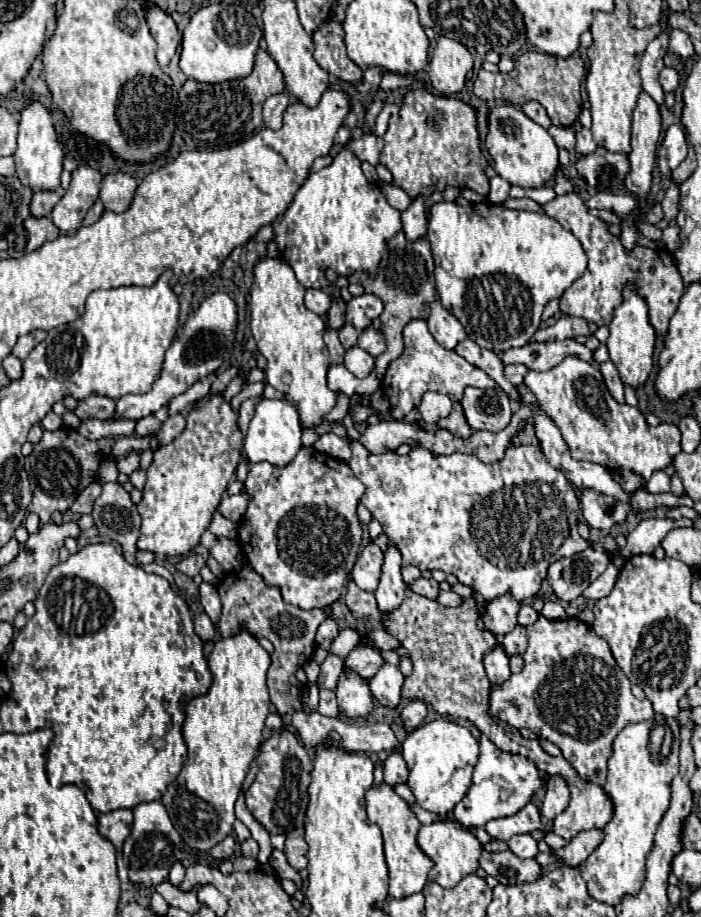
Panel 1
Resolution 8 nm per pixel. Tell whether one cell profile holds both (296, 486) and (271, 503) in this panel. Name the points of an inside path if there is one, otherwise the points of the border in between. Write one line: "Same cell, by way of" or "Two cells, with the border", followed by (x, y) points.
Same cell, by way of (278, 495)

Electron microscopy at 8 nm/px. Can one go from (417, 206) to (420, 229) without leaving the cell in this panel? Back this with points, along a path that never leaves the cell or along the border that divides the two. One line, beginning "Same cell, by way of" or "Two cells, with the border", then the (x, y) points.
Same cell, by way of (421, 218)

